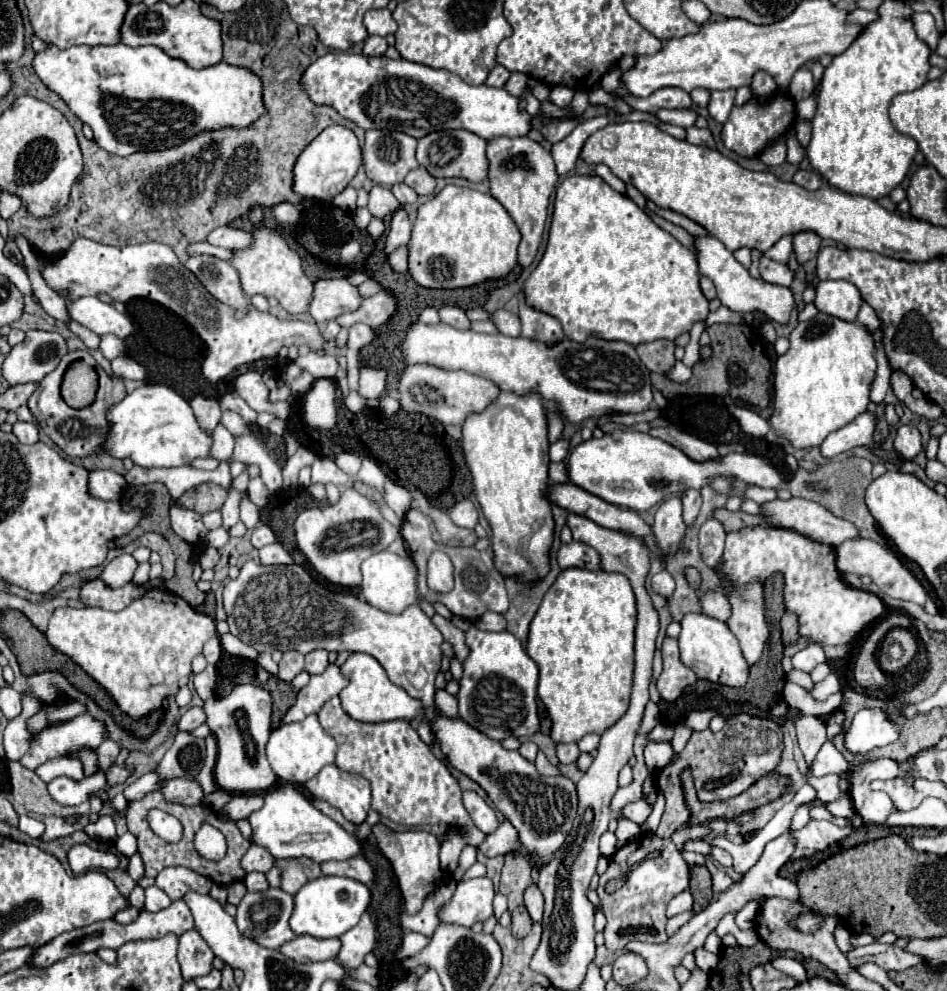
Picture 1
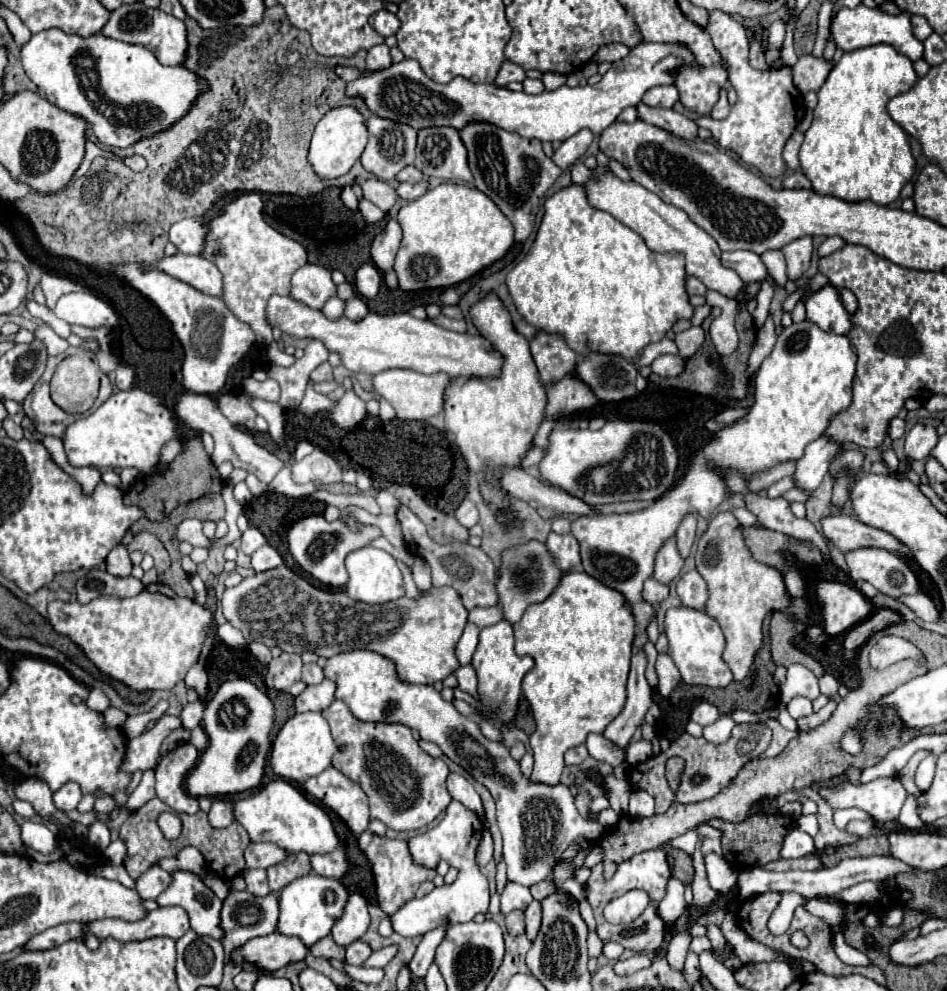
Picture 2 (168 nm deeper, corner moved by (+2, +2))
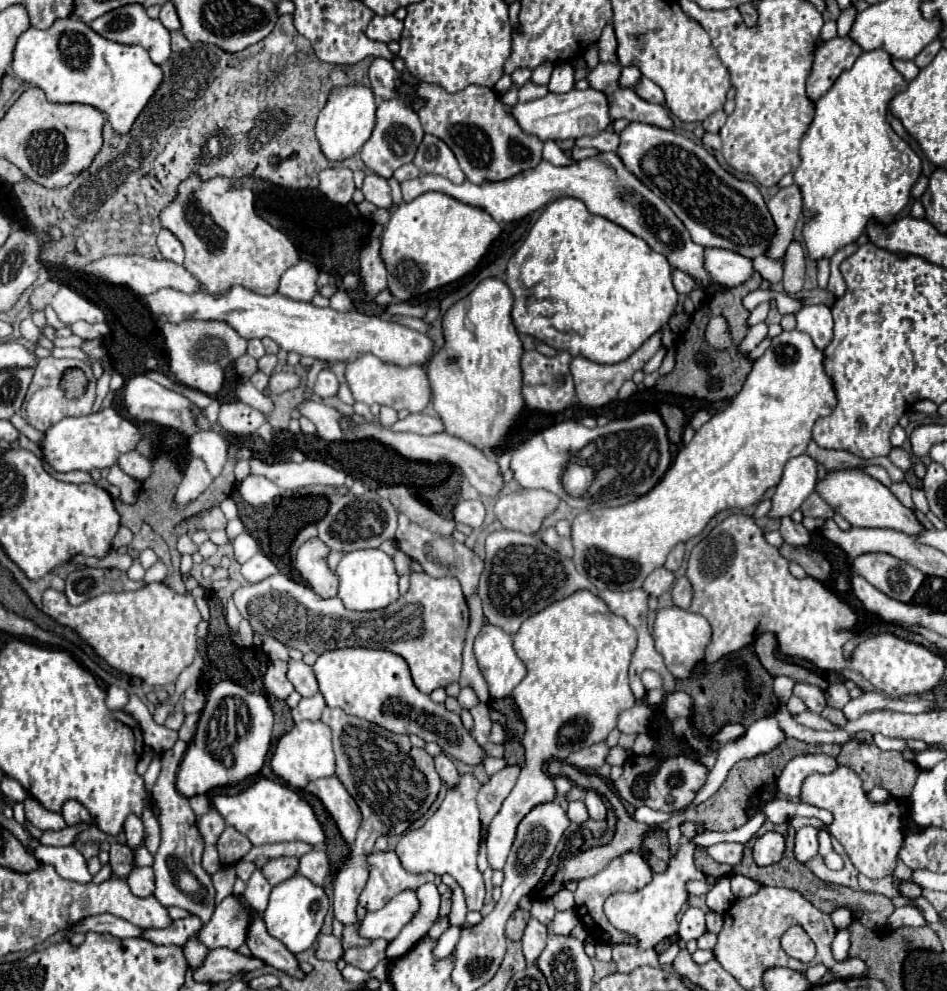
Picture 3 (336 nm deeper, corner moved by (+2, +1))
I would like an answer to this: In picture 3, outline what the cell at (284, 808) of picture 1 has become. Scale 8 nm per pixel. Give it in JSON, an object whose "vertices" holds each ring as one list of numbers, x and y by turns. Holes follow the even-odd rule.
{"vertices":[[259,778,249,788,235,796,219,794,213,798,213,808,223,816,227,826,233,826,241,834,245,834,251,844,273,844,273,842,291,842,301,840,313,846,319,846,325,842,325,834,321,824,317,822,313,808,299,798,295,789,280,781]]}

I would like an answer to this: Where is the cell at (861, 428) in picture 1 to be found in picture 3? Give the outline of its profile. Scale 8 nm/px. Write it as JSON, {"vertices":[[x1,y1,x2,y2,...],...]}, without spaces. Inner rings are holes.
{"vertices":[[807,454,791,458,785,468,781,482,771,498,771,510,767,512,769,518,785,518,791,516,803,500,815,492,817,484,817,464]]}

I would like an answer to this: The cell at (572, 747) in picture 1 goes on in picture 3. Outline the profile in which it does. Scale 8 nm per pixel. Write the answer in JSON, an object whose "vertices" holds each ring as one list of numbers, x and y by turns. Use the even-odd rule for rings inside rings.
{"vertices":[[599,742,573,752,567,758,567,762,579,770,597,770,603,764,607,764,607,754,609,754,609,746,605,742]]}

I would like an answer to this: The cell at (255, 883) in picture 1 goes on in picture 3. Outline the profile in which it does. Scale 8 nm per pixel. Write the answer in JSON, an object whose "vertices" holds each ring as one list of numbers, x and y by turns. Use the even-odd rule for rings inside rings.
{"vertices":[[255,870,253,876,249,878,247,882,247,890,245,890,245,900,247,904,257,910,259,914,267,908,267,902,269,902,269,894,271,894,271,886,269,882,265,880,265,876,261,874,261,870]]}

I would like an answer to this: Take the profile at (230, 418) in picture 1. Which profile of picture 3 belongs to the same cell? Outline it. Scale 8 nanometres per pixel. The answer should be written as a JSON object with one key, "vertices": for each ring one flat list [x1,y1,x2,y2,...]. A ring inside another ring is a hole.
{"vertices":[[191,458,183,470,183,480,175,492,175,498,173,498,175,506,185,508,195,498,199,498,211,482,213,482,213,478,209,476,205,464,199,458]]}

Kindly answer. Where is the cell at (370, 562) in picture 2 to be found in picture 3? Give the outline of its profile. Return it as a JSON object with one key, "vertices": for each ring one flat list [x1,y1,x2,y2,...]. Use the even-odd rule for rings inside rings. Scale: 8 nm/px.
{"vertices":[[379,548,355,550,345,554,337,564,335,574,339,578,339,598,343,600,347,610,357,610,357,612,381,610,399,598,399,590,397,590,399,576,395,574,395,564]]}

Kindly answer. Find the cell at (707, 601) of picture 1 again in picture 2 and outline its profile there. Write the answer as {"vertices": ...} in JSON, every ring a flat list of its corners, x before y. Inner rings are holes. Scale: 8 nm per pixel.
{"vertices":[[697,571,685,573,677,583,677,595,681,597,685,607,691,609,705,609,705,601,709,599,709,591,705,579]]}

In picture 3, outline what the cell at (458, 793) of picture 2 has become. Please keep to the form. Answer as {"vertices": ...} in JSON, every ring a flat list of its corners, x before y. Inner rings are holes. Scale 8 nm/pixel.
{"vertices":[[437,754,433,760,435,760,435,770,437,770,437,774,441,776,441,780,443,780,449,788,453,788,453,786,459,782,459,772,457,772,455,764,451,762,451,758,445,756,445,754]]}

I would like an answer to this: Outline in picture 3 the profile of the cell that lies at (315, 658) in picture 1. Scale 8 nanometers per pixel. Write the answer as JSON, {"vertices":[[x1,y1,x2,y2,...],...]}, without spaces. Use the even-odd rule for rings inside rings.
{"vertices":[[289,660,287,662,287,678,303,698,309,698,319,692,313,670,303,660]]}

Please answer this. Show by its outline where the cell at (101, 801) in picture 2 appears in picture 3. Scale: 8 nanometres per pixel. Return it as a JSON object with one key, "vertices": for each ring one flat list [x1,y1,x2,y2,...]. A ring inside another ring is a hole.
{"vertices":[[79,824,79,826,67,826,59,832,43,832,41,838,39,838,39,844,45,844,45,846,69,846,73,844,75,836,79,832,83,832,87,828,87,824]]}

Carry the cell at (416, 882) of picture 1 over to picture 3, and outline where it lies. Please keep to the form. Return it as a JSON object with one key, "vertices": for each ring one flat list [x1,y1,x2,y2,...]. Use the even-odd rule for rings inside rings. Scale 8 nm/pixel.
{"vertices":[[373,852,369,856,369,880,359,896,359,906,365,910,383,908,395,894,403,890,417,890,425,882,433,882,435,874,409,874,395,852]]}

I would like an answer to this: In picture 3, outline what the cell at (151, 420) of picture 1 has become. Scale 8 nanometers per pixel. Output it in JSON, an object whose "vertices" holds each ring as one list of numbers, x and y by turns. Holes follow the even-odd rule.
{"vertices":[[115,406,99,410,97,414,89,414,83,418,63,418,61,422,53,424,41,442,41,452,45,460,57,472,71,472,71,470,85,470,91,472,95,468,111,468,119,454,131,452,135,444,141,440,137,426,123,416]]}

